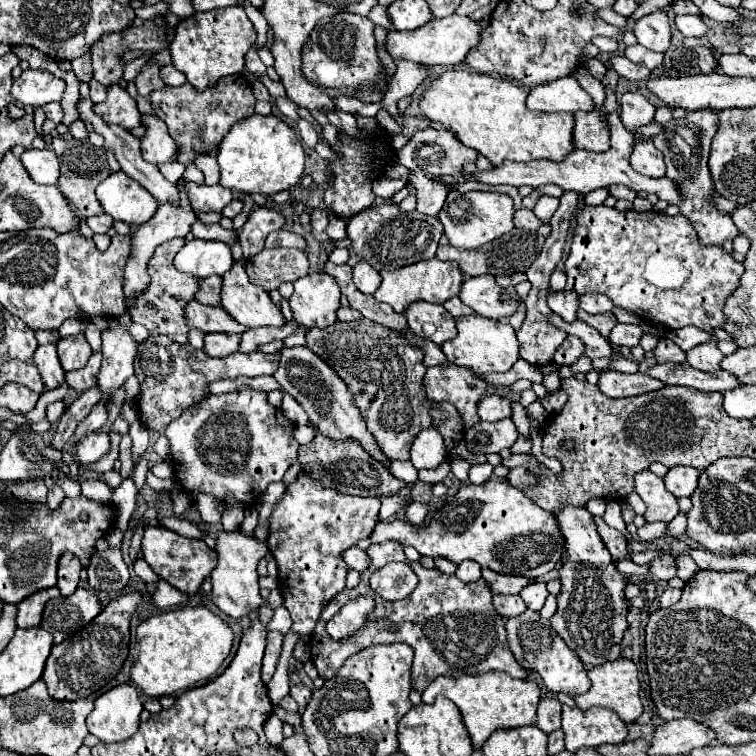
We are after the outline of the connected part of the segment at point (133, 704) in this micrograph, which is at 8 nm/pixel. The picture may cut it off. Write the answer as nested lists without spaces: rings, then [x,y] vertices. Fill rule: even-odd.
[[[120,684],[94,702],[86,726],[102,742],[124,742],[138,730],[142,710],[134,684]]]

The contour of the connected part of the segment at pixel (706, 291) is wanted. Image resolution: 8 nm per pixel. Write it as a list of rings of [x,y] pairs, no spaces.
[[[608,206],[584,208],[578,214],[578,226],[574,230],[574,240],[570,256],[566,260],[566,292],[574,290],[578,294],[602,292],[614,306],[624,308],[652,326],[664,326],[668,330],[678,330],[684,326],[696,326],[704,332],[722,328],[726,318],[722,306],[726,298],[738,288],[744,264],[736,262],[734,256],[724,252],[720,246],[700,246],[698,236],[688,218],[682,214],[668,216],[664,212],[620,212]]]

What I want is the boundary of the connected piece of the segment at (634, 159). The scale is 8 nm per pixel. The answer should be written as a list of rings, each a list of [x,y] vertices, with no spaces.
[[[652,140],[638,142],[630,156],[630,166],[648,178],[662,178],[666,174],[662,152],[652,144]]]

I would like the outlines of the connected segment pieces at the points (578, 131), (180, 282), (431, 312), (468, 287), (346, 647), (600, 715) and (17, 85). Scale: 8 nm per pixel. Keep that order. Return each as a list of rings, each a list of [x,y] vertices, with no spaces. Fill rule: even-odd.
[[[606,92],[604,110],[594,108],[592,112],[578,112],[574,116],[574,146],[592,150],[592,152],[604,152],[610,148],[610,132],[606,130],[604,118],[618,108],[616,96],[612,92]]]
[[[174,238],[174,240],[168,240],[166,244],[160,244],[154,250],[154,256],[150,258],[150,268],[148,268],[150,288],[146,288],[146,292],[142,292],[142,296],[138,296],[138,300],[134,300],[134,308],[130,308],[132,322],[146,326],[152,336],[166,334],[178,344],[188,342],[190,328],[186,324],[184,310],[186,310],[186,304],[190,300],[194,300],[194,292],[198,292],[198,278],[186,276],[184,272],[178,272],[178,268],[174,268],[174,256],[182,248],[182,244],[184,244],[182,238]]]
[[[414,302],[406,308],[404,316],[408,320],[410,330],[416,336],[432,340],[438,346],[458,334],[454,316],[450,316],[450,312],[446,312],[446,308],[442,308],[442,304]]]
[[[494,276],[464,280],[460,300],[486,318],[510,318],[518,310],[518,304],[524,302],[512,286],[498,286]]]
[[[388,540],[382,544],[372,544],[368,550],[370,566],[366,572],[360,572],[360,584],[352,590],[344,590],[334,600],[328,602],[328,606],[322,612],[322,622],[318,622],[318,628],[314,628],[310,636],[310,652],[312,662],[318,668],[318,674],[322,680],[332,678],[342,662],[356,654],[358,650],[372,646],[372,644],[384,644],[384,642],[406,642],[414,648],[414,666],[412,666],[412,688],[422,692],[436,676],[458,676],[462,674],[484,674],[490,670],[500,670],[510,674],[512,678],[526,678],[528,672],[514,660],[508,644],[506,644],[506,630],[504,630],[504,618],[494,610],[492,606],[492,592],[486,586],[486,582],[480,578],[478,582],[462,582],[456,576],[442,574],[440,570],[422,568],[418,562],[412,562],[414,572],[418,576],[418,586],[410,596],[406,596],[400,602],[386,602],[376,592],[370,590],[368,578],[374,570],[382,568],[386,562],[408,562],[402,544],[396,540]],[[360,596],[372,596],[376,606],[374,612],[370,612],[366,624],[354,632],[350,640],[330,640],[330,634],[326,632],[324,624],[332,618],[332,612],[338,612],[348,598]]]
[[[562,704],[562,732],[566,734],[566,750],[576,752],[582,746],[596,748],[600,744],[620,744],[628,728],[612,710],[580,710]]]
[[[24,70],[12,84],[12,96],[24,106],[44,106],[58,102],[64,94],[64,80],[46,70]]]

